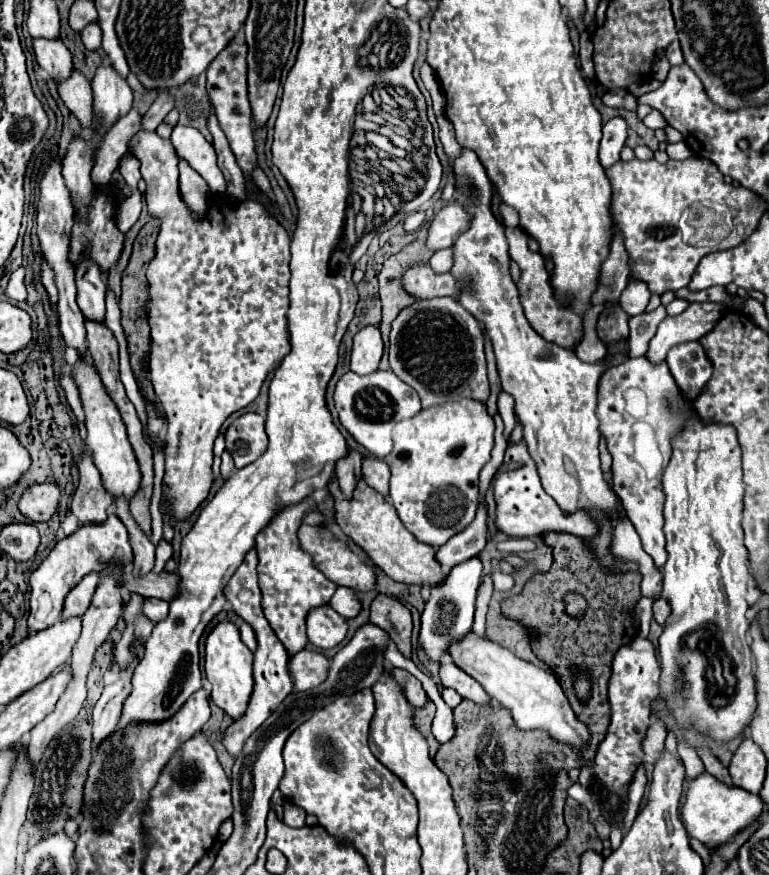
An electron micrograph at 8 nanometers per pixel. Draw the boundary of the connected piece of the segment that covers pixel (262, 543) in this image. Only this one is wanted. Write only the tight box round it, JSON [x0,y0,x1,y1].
[254,498,338,656]

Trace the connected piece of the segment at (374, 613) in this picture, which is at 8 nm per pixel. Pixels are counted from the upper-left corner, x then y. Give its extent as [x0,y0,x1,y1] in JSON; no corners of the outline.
[370,594,412,658]

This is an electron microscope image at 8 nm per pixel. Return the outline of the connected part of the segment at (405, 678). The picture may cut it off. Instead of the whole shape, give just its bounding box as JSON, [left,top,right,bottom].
[392,668,428,708]

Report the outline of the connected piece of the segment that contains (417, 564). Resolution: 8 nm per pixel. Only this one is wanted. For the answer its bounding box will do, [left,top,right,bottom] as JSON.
[328,476,446,588]

